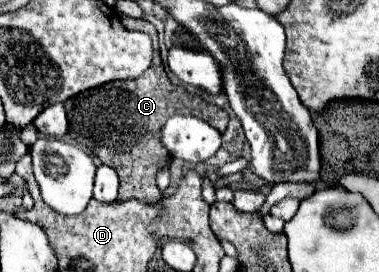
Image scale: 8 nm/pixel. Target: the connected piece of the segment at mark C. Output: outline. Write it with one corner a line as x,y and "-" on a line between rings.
122,16
122,24
128,30
146,32
154,42
154,62
152,66
136,80
120,80
110,82
92,90
86,90
74,98
64,102
68,114
68,132
70,136
88,146
106,166
112,166
120,178
118,202
124,200
140,200
144,204
156,204
162,192
154,184
154,176
158,172
162,158
170,158
168,150
160,142
160,130
166,120
174,114
192,114
206,120
220,134
224,134
228,126
228,114
212,102
206,102
200,94
190,94
182,86
174,86
160,60
158,52
158,36
156,28
146,20
136,20
130,16

